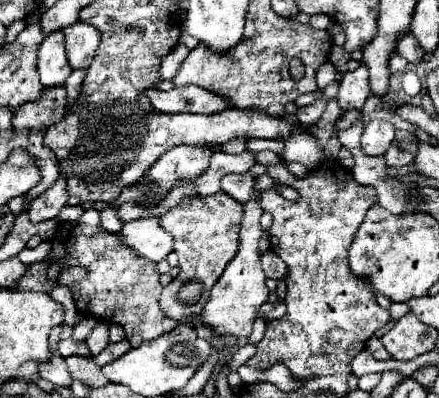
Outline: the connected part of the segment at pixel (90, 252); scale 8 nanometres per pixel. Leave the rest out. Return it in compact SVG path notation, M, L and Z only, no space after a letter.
M86 210L76 222L58 224L52 240L52 262L60 268L86 266L90 270L88 278L72 288L74 302L84 314L94 314L106 322L120 324L126 332L126 340L136 348L146 340L154 340L178 324L164 316L158 306L162 284L154 262L136 256L132 250L120 244L116 234L100 230L100 216L96 210Z

